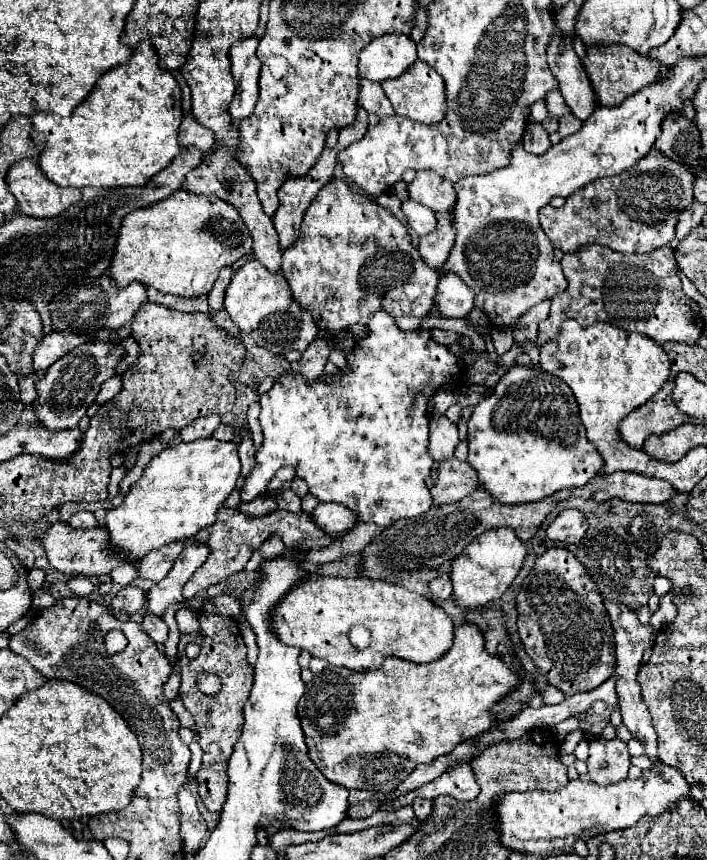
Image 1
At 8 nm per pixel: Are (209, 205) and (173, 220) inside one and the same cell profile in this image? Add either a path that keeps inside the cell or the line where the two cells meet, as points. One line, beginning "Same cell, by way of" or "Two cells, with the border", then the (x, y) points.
Same cell, by way of (191, 210)

